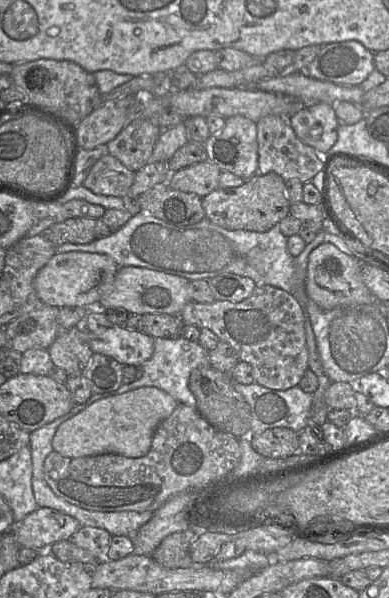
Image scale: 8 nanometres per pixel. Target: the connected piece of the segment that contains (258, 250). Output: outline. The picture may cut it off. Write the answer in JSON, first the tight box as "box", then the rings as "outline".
{"box":[56,211,295,292],"outline":[[[140,211],[113,234],[88,244],[65,243],[56,253],[89,252],[110,256],[121,267],[136,266],[179,275],[189,279],[208,280],[222,274],[249,277],[257,286],[271,285],[292,292],[295,257],[287,248],[286,237],[276,224],[265,232],[228,230],[204,218],[188,226],[175,226]]]}

